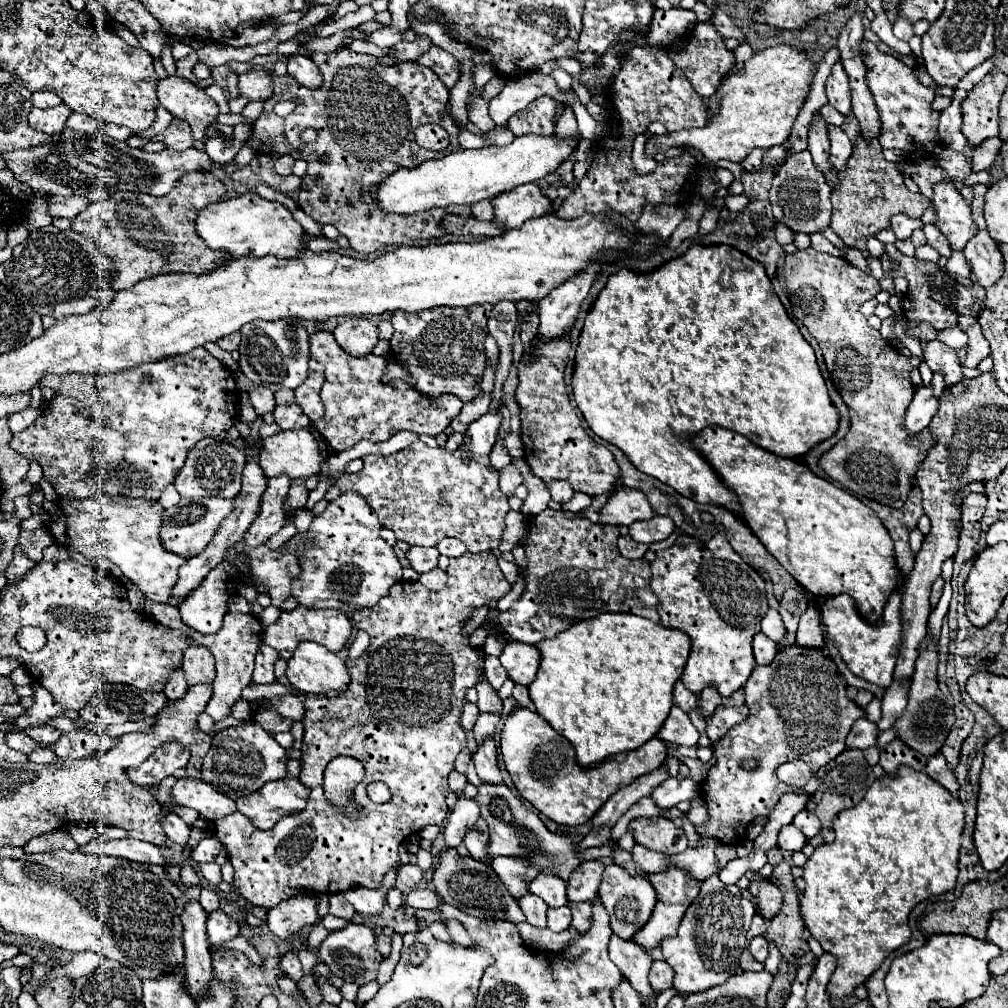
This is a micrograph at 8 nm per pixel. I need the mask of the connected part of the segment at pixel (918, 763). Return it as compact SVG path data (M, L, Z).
M892 740L888 746L882 748L880 752L880 766L888 772L894 774L898 770L900 764L908 764L914 770L924 770L926 766L926 756L920 756L920 752L912 752L912 748L908 748L906 744L900 744L900 740Z

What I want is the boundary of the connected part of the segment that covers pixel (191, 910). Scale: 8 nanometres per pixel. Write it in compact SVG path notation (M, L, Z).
M190 900L184 906L184 914L180 916L184 926L184 968L192 998L196 998L204 988L208 988L208 982L212 980L212 956L206 944L206 918L208 914L198 900Z

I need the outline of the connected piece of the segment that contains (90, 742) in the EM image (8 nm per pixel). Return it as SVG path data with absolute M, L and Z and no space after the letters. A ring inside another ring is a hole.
M76 722L76 730L62 734L56 744L50 744L48 748L60 756L60 758L84 758L94 752L106 752L116 744L116 738L110 738L106 734L94 734L84 732L80 722Z

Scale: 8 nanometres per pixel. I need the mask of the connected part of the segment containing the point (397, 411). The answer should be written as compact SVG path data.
M316 332L310 336L310 356L320 362L326 372L326 380L320 392L324 402L324 416L312 422L312 426L326 440L332 452L342 452L360 440L384 442L400 430L436 436L444 432L456 412L460 412L464 406L464 402L456 400L456 396L424 396L404 380L390 378L388 360L382 356L348 356L330 332Z

